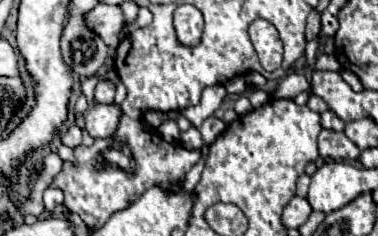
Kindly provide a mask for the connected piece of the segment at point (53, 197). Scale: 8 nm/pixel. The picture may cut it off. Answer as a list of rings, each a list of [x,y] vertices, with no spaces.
[[[48,188],[48,190],[44,192],[44,206],[46,206],[46,212],[40,214],[38,218],[50,218],[52,208],[54,208],[56,204],[62,204],[62,200],[64,200],[64,196],[62,196],[62,190],[60,190],[60,188]]]

